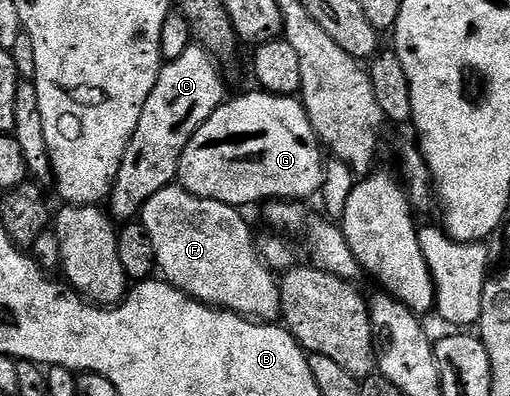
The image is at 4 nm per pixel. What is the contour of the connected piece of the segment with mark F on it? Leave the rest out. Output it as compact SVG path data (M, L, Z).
M172 184L161 188L161 192L157 192L153 196L149 196L149 200L143 206L141 215L141 224L145 228L145 232L149 232L149 240L153 240L153 252L155 253L155 264L158 273L162 275L166 281L170 282L172 286L177 287L178 290L183 290L191 298L195 298L199 302L204 302L207 306L213 306L220 310L231 310L234 314L242 314L250 316L252 319L260 322L274 323L281 314L281 296L279 295L279 283L276 275L273 273L270 266L259 257L259 247L257 245L257 238L251 235L251 230L247 227L247 222L242 218L240 211L236 207L229 204L221 204L212 198L198 198L184 190L178 184Z

